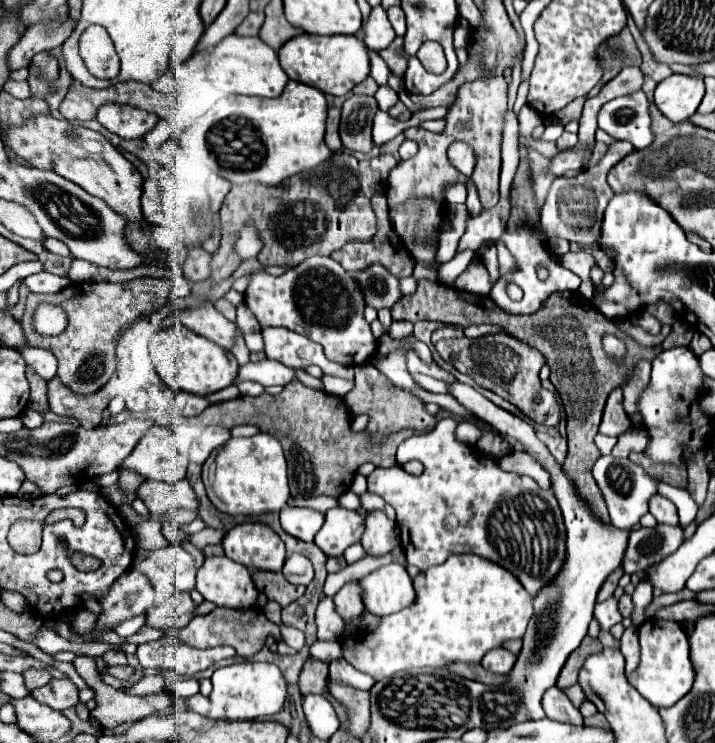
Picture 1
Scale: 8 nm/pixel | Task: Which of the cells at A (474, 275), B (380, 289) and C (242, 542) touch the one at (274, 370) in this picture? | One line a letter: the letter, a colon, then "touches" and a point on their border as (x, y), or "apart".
A: apart
B: apart
C: apart

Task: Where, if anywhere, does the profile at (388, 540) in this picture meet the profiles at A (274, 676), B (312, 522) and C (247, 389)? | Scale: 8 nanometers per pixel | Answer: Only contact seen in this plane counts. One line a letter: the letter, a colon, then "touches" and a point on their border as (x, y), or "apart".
A: apart
B: apart
C: apart

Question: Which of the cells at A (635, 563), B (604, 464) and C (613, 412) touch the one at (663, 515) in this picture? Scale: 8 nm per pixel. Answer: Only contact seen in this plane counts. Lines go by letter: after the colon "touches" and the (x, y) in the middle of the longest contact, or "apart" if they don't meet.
A: touches (667, 523)
B: touches (649, 500)
C: apart

